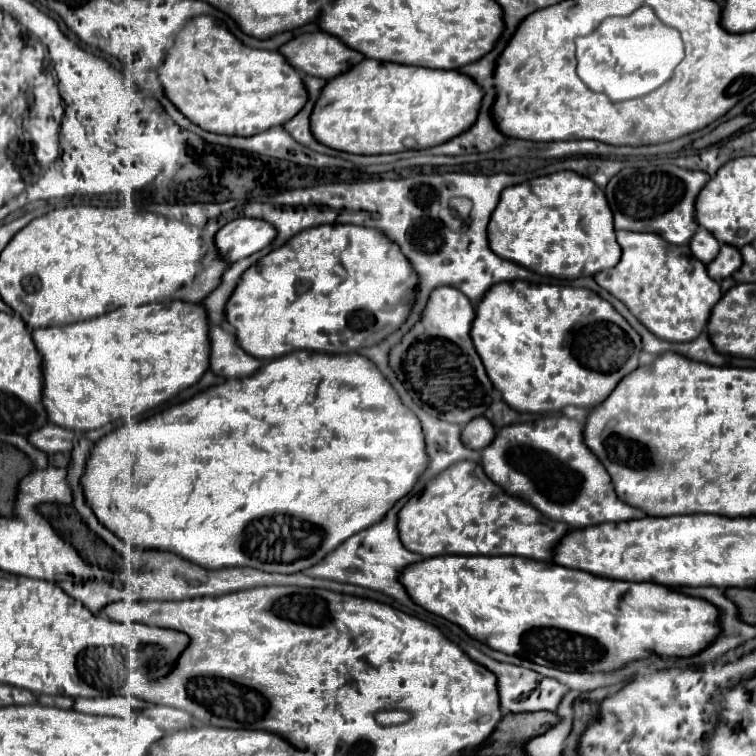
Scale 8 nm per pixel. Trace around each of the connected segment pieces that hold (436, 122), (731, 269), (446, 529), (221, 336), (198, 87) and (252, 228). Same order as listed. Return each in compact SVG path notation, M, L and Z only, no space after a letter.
M364 58L358 66L346 70L346 74L338 74L338 78L326 82L312 110L310 130L314 138L324 146L350 154L392 154L404 150L424 150L430 146L438 146L470 128L474 124L474 118L478 116L480 102L480 88L472 78L460 72L430 70Z
M722 244L718 258L708 264L708 276L714 278L716 282L722 282L724 278L732 276L740 266L742 266L740 250L730 244Z
M456 462L454 466L442 470L442 474L434 476L422 490L420 496L414 496L406 502L406 506L398 512L398 532L402 544L424 558L442 556L442 554L484 554L484 556L524 556L532 560L550 562L554 546L560 538L570 530L564 522L554 522L540 514L528 502L508 496L500 486L492 484L492 480L484 474L478 462Z
M210 326L210 370L224 378L250 376L260 368L260 362L246 354L236 338L220 326Z
M198 16L186 22L186 28L174 36L174 46L158 68L158 80L164 94L174 106L186 114L202 130L228 136L254 136L272 126L286 124L306 104L306 88L300 74L278 52L254 50L244 46L228 28L212 16Z
M236 218L218 230L214 242L224 262L232 264L242 258L248 258L254 252L260 252L274 240L274 236L274 226L264 220Z

